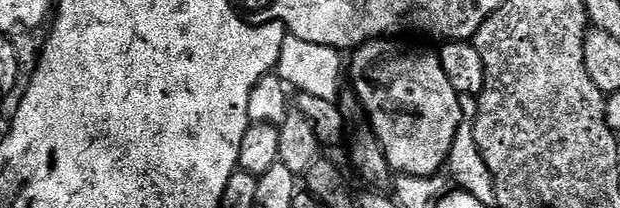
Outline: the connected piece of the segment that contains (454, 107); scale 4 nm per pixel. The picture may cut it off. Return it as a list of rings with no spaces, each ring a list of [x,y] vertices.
[[[388,38],[375,39],[370,42],[364,43],[362,47],[356,48],[352,52],[351,58],[353,60],[348,60],[347,63],[347,75],[353,78],[353,83],[351,83],[351,90],[357,94],[361,106],[365,109],[365,114],[367,116],[367,122],[373,131],[379,137],[379,141],[383,145],[385,150],[385,156],[389,162],[390,168],[394,172],[403,175],[432,175],[436,176],[437,171],[446,166],[449,162],[449,154],[451,153],[451,141],[455,141],[455,133],[459,129],[461,124],[461,96],[455,93],[455,89],[451,89],[451,81],[447,81],[447,73],[443,73],[443,65],[441,64],[440,54],[434,53],[433,55],[429,51],[404,51],[401,47],[396,47],[396,42],[390,41]]]

